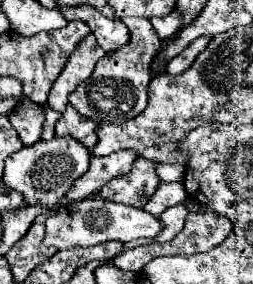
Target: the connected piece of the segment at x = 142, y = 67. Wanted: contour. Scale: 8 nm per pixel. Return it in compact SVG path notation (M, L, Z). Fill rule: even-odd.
M121 17L121 21L127 25L131 33L131 41L113 51L107 53L91 73L89 79L85 79L69 97L69 103L83 115L93 119L95 123L125 123L133 117L137 117L145 105L147 105L147 87L151 81L151 61L161 49L161 39L155 35L149 19L143 17Z

